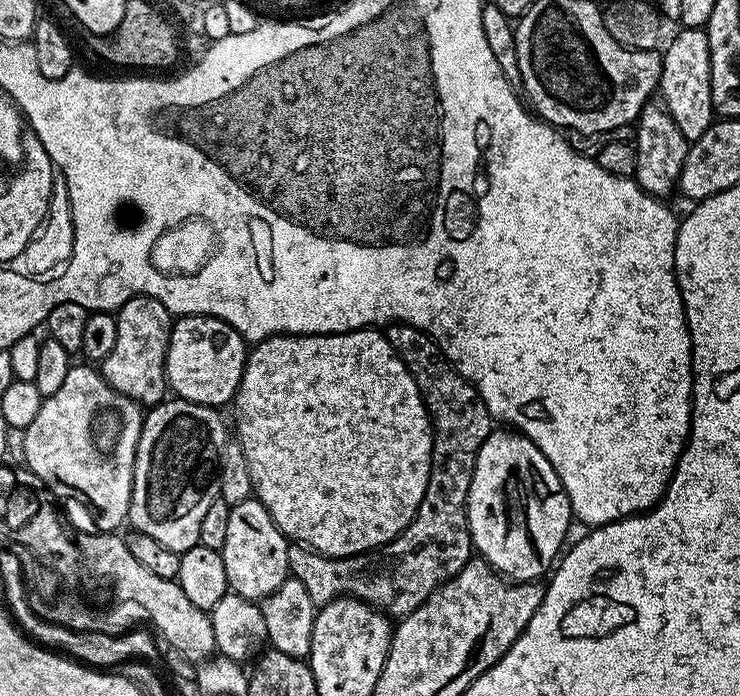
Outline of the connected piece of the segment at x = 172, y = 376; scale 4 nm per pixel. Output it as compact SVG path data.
M181 316L173 323L164 379L177 397L195 404L231 405L240 389L249 345L225 320L213 316Z

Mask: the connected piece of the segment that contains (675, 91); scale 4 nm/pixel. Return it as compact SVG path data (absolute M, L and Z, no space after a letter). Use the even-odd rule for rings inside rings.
M703 27L684 28L672 40L668 53L663 53L664 76L676 84L668 92L666 111L674 118L676 125L688 141L702 138L714 122L714 101L712 99L712 68L710 67L710 46L708 34Z

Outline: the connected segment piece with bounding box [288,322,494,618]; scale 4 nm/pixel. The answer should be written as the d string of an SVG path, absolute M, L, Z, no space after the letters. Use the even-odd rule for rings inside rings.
M392 322L387 325L386 335L400 361L408 367L408 372L414 378L420 396L424 400L424 407L428 410L428 418L432 426L432 469L428 475L426 494L412 521L390 543L374 548L370 552L359 552L356 556L323 556L306 544L292 542L288 546L288 570L291 579L302 582L302 586L306 586L306 594L310 594L310 598L317 606L329 604L343 595L355 596L365 604L380 609L389 617L403 618L418 610L418 606L422 606L422 602L430 598L435 588L445 584L451 576L457 576L468 565L469 560L473 559L474 549L466 511L468 491L478 450L482 442L486 442L488 435L494 431L494 421L473 384L456 373L455 368L444 359L444 353L441 352L436 341L431 340L425 332L413 328L411 324Z

